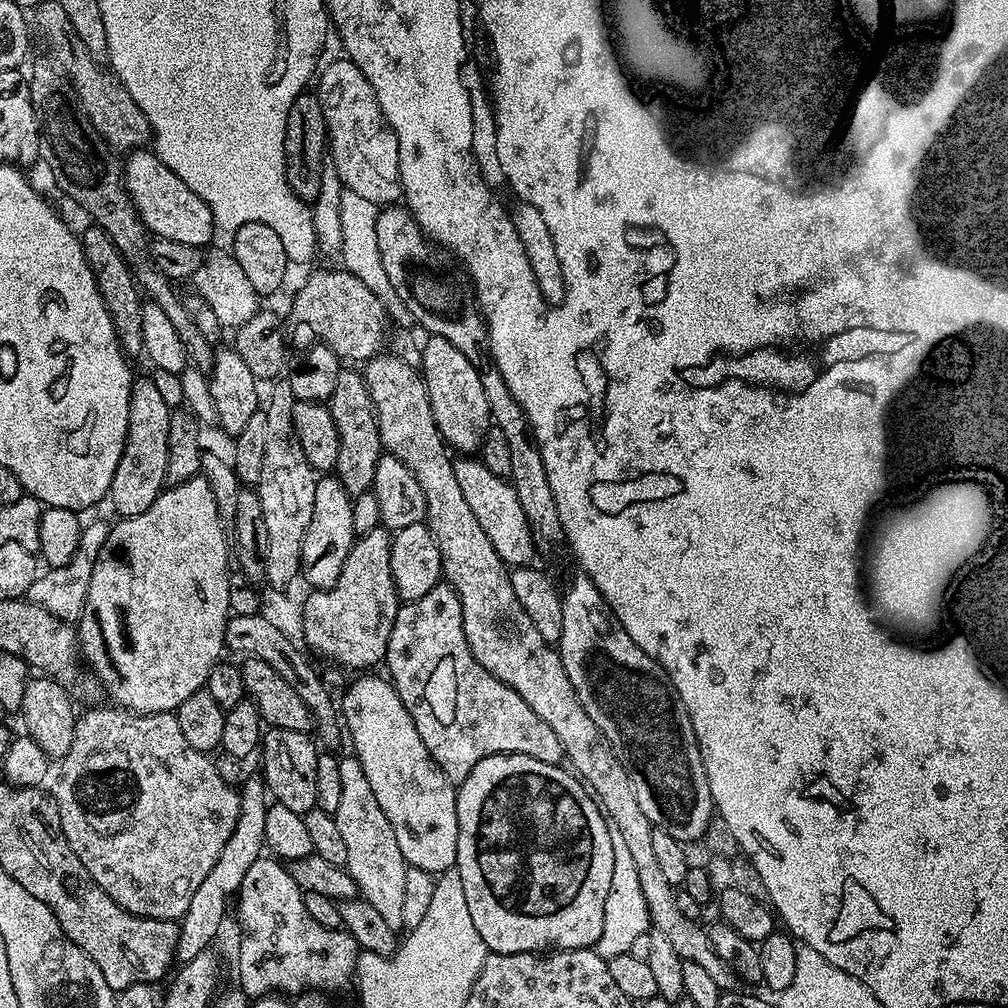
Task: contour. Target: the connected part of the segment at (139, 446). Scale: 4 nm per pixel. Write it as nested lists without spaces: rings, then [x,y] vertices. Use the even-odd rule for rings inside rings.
[[[152,378],[137,379],[133,383],[128,437],[124,443],[124,453],[118,462],[118,470],[114,472],[110,493],[110,501],[116,507],[117,517],[142,514],[150,510],[150,506],[160,497],[167,478],[171,416],[172,412]]]

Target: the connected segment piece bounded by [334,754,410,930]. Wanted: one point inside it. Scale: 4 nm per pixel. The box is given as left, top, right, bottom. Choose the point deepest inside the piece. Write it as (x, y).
(375, 861)

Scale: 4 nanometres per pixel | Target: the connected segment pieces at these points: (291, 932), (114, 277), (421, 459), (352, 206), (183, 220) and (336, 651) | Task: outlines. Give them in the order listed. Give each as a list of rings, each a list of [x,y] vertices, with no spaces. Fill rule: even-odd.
[[[261,855],[259,860],[246,870],[246,878],[242,878],[242,886],[238,893],[240,900],[240,924],[248,928],[245,936],[239,937],[240,967],[239,991],[250,998],[259,998],[269,994],[299,994],[305,989],[325,994],[333,994],[348,983],[353,983],[356,974],[356,960],[361,954],[358,942],[350,933],[340,928],[318,926],[304,905],[304,893],[294,882],[287,867],[279,859],[271,855]]]
[[[99,226],[91,227],[82,232],[86,262],[98,282],[98,290],[112,316],[114,330],[121,350],[129,358],[135,358],[136,355],[139,357],[144,351],[141,289],[137,285],[136,277],[133,276],[131,268],[125,262],[124,256],[118,250],[118,246],[110,238],[110,234],[106,234],[106,230]]]
[[[395,354],[384,355],[373,356],[362,368],[364,381],[370,390],[372,409],[376,412],[380,443],[383,451],[401,460],[416,475],[418,484],[422,486],[428,511],[426,523],[428,529],[434,534],[438,542],[438,550],[442,554],[442,576],[460,596],[462,626],[474,658],[482,667],[490,670],[494,678],[498,678],[506,686],[510,686],[510,690],[517,692],[530,706],[530,710],[534,710],[534,714],[538,714],[538,718],[542,718],[542,722],[546,722],[546,726],[550,726],[550,730],[558,734],[558,742],[562,742],[567,763],[573,764],[571,767],[575,775],[590,789],[591,795],[598,801],[600,810],[608,823],[612,824],[622,836],[622,843],[627,846],[634,866],[638,866],[638,879],[652,919],[651,927],[661,932],[670,941],[670,946],[674,946],[681,960],[689,960],[698,966],[703,966],[710,973],[710,978],[718,982],[721,990],[735,989],[738,984],[736,975],[730,970],[730,966],[726,966],[726,962],[722,962],[722,958],[718,958],[718,954],[714,954],[714,946],[710,946],[707,931],[703,927],[700,929],[701,925],[697,921],[686,918],[686,914],[678,910],[677,889],[670,882],[666,882],[662,869],[658,867],[652,843],[653,826],[650,818],[646,818],[646,813],[642,811],[642,806],[638,806],[638,798],[634,795],[634,786],[630,782],[628,772],[624,769],[624,763],[616,755],[604,733],[600,731],[596,717],[592,715],[586,704],[584,708],[583,702],[580,701],[580,696],[576,693],[571,678],[568,677],[569,665],[564,663],[559,651],[553,645],[547,644],[542,634],[538,634],[534,622],[530,622],[530,614],[522,610],[522,602],[518,602],[518,598],[514,595],[509,565],[505,564],[502,558],[498,558],[498,550],[494,550],[490,538],[486,538],[486,530],[482,530],[478,518],[474,518],[474,510],[470,510],[470,505],[466,503],[466,494],[462,494],[462,486],[458,486],[458,478],[454,478],[450,449],[444,443],[442,434],[434,422],[434,410],[430,406],[428,387],[424,385],[423,375],[409,361],[401,360]]]
[[[345,191],[342,198],[342,264],[346,271],[354,274],[354,278],[360,279],[365,286],[370,286],[373,294],[383,302],[387,315],[397,320],[397,325],[408,326],[413,323],[412,311],[397,285],[392,284],[388,277],[378,248],[379,213],[380,208],[377,205],[366,202],[366,198],[358,198],[358,194]]]
[[[132,150],[127,153],[128,161],[123,161],[124,184],[132,199],[132,205],[136,207],[136,213],[140,215],[140,221],[145,229],[153,237],[169,240],[170,242],[182,242],[186,246],[194,246],[203,249],[204,244],[212,240],[212,232],[217,231],[214,218],[210,214],[210,206],[156,157],[152,150]]]
[[[381,526],[370,530],[366,535],[359,537],[356,543],[353,544],[350,554],[346,558],[346,562],[342,566],[342,574],[338,578],[338,582],[334,582],[332,588],[325,588],[323,590],[312,590],[309,594],[309,598],[306,599],[305,604],[305,616],[304,616],[304,630],[303,630],[303,643],[308,643],[310,647],[316,652],[321,652],[328,660],[333,660],[336,664],[341,664],[344,668],[364,668],[360,670],[372,670],[377,663],[378,665],[383,661],[386,654],[386,646],[390,642],[390,630],[394,630],[394,618],[398,614],[400,605],[402,603],[400,595],[396,593],[396,587],[394,586],[394,578],[390,572],[390,548],[392,546],[392,536],[389,529]]]

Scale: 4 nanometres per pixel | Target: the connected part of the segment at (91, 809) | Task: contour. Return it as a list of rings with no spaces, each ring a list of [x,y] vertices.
[[[116,706],[108,708],[92,708],[89,712],[81,711],[76,718],[74,742],[64,759],[59,761],[60,781],[56,784],[54,799],[57,810],[61,814],[62,830],[66,834],[66,842],[70,842],[70,850],[82,858],[82,866],[90,870],[90,878],[102,886],[106,894],[119,908],[124,908],[135,916],[145,916],[155,920],[179,921],[190,910],[190,898],[194,898],[194,890],[206,882],[206,874],[214,870],[214,862],[218,862],[218,854],[222,854],[222,846],[230,838],[240,813],[240,793],[235,787],[222,782],[211,755],[194,750],[190,742],[186,742],[182,729],[178,726],[178,718],[170,712],[150,712],[137,714],[121,710]]]

